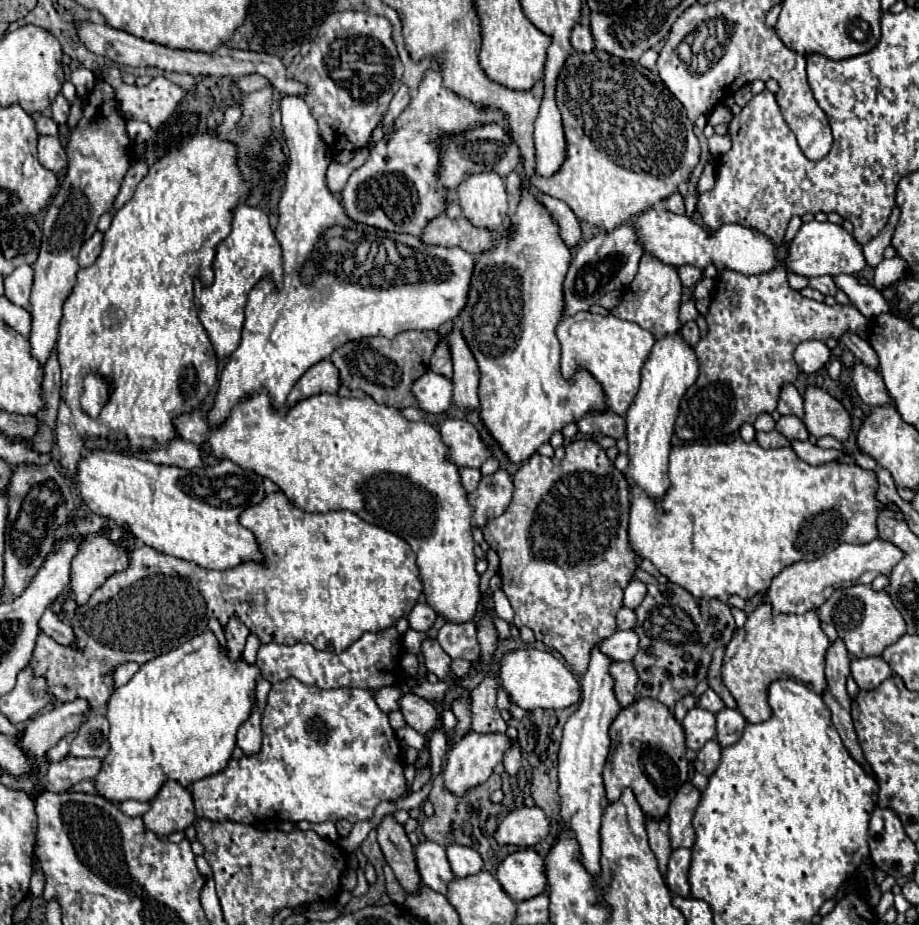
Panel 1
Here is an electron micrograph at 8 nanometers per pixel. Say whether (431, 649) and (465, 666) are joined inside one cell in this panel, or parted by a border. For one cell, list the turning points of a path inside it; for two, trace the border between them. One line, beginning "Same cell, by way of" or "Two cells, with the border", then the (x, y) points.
Two cells, with the border (452, 659), (451, 672), (457, 678)

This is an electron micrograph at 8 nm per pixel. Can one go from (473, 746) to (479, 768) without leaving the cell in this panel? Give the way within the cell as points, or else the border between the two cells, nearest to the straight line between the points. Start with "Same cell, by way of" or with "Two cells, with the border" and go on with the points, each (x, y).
Same cell, by way of (478, 756)

